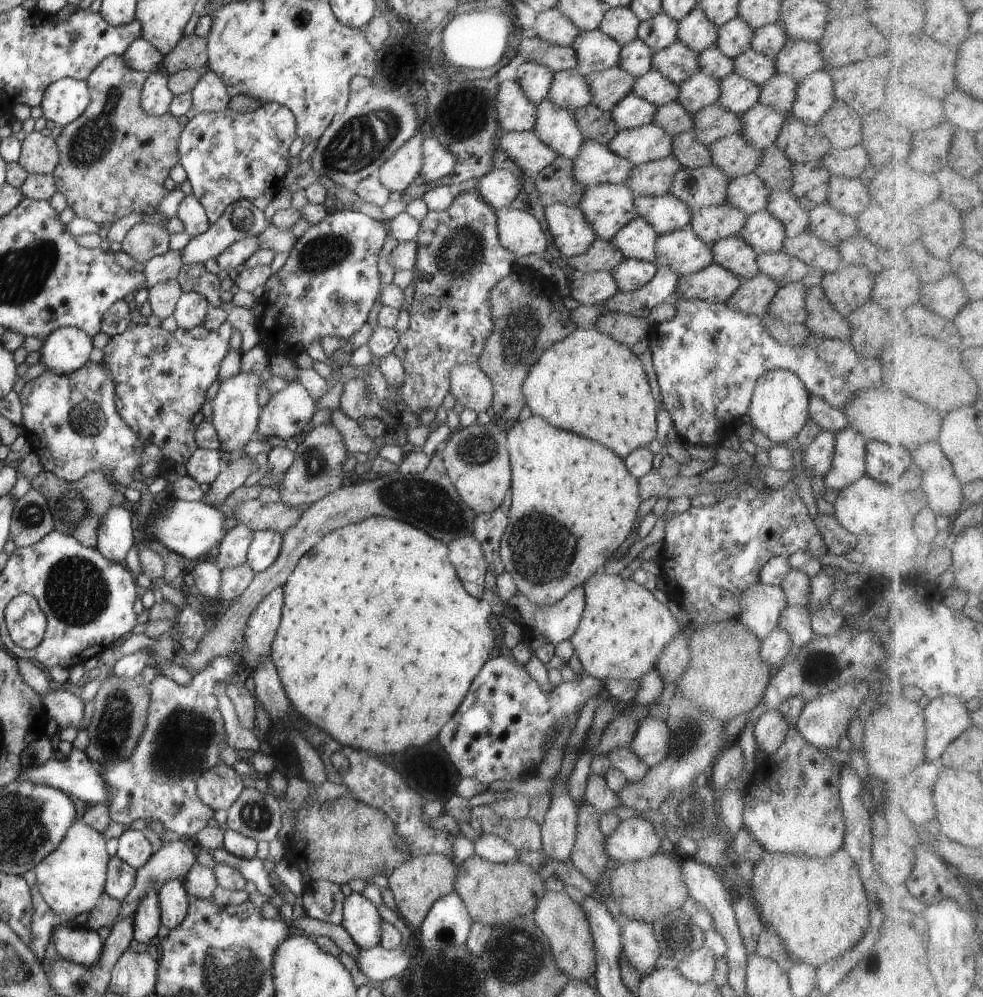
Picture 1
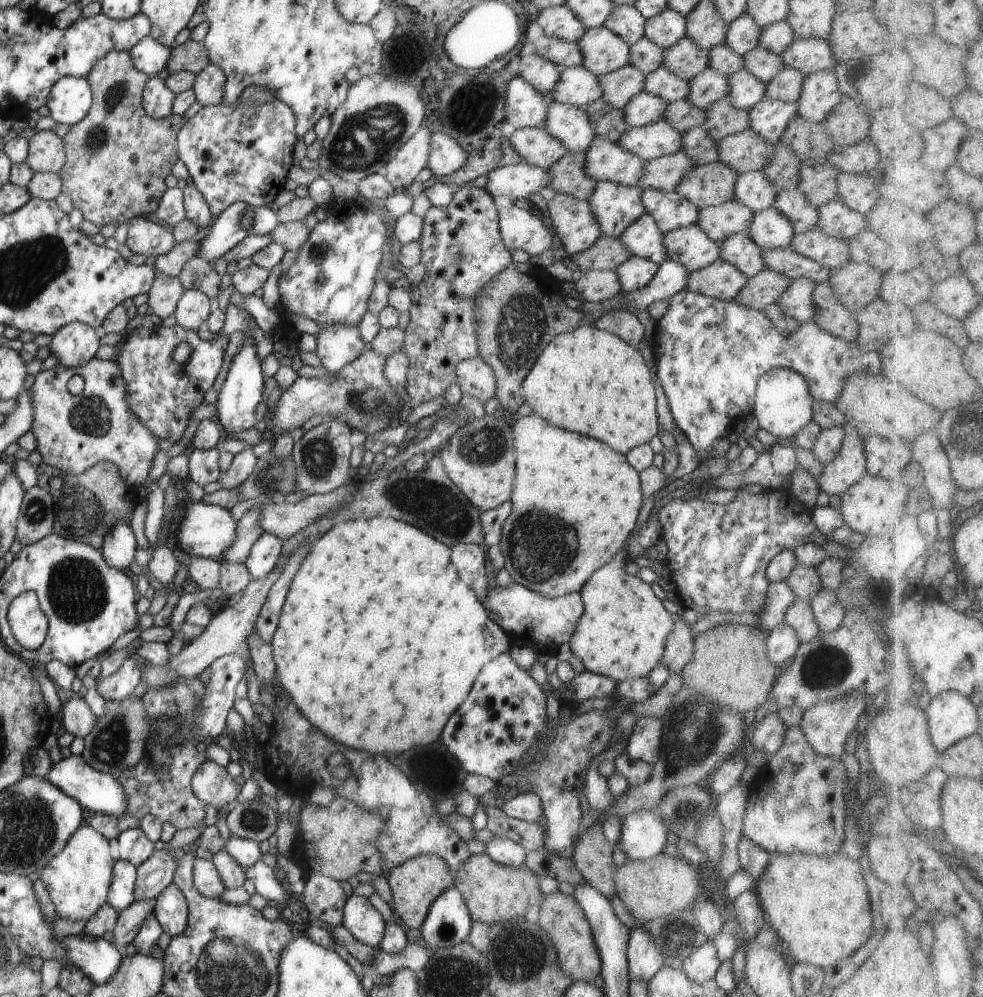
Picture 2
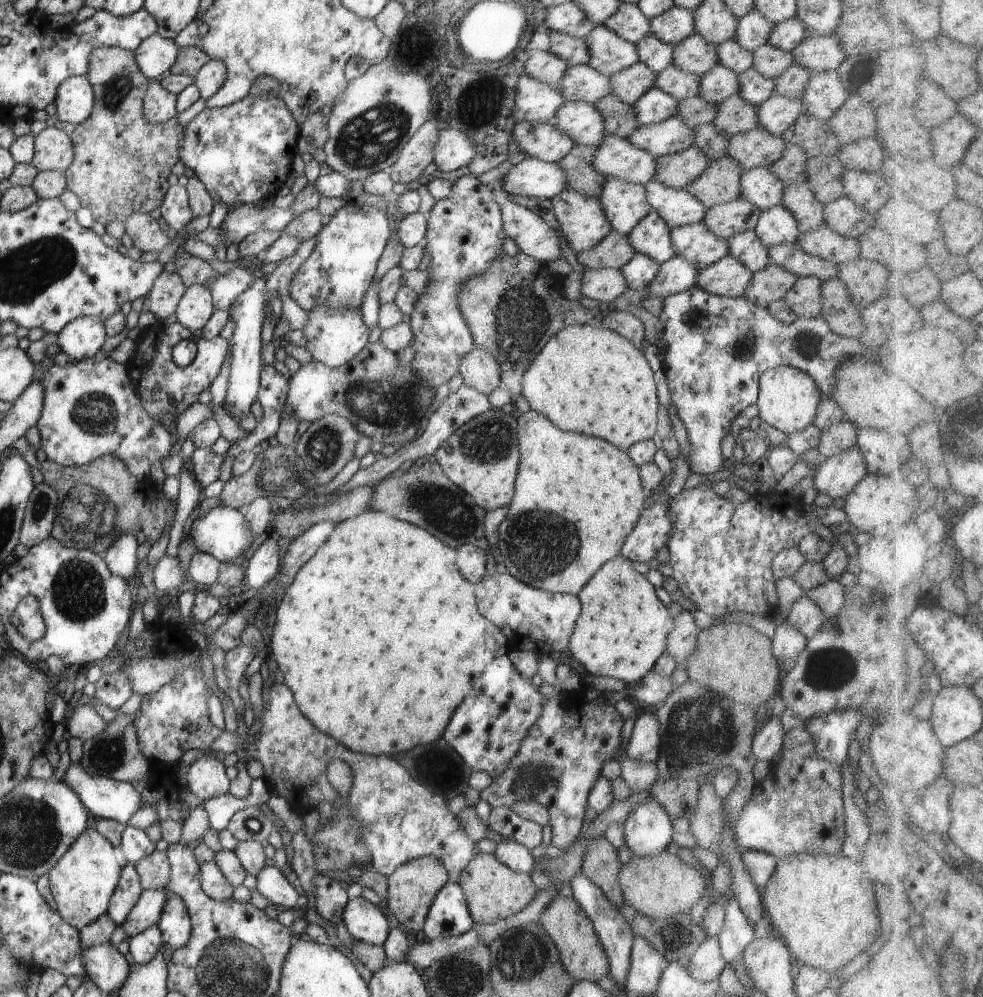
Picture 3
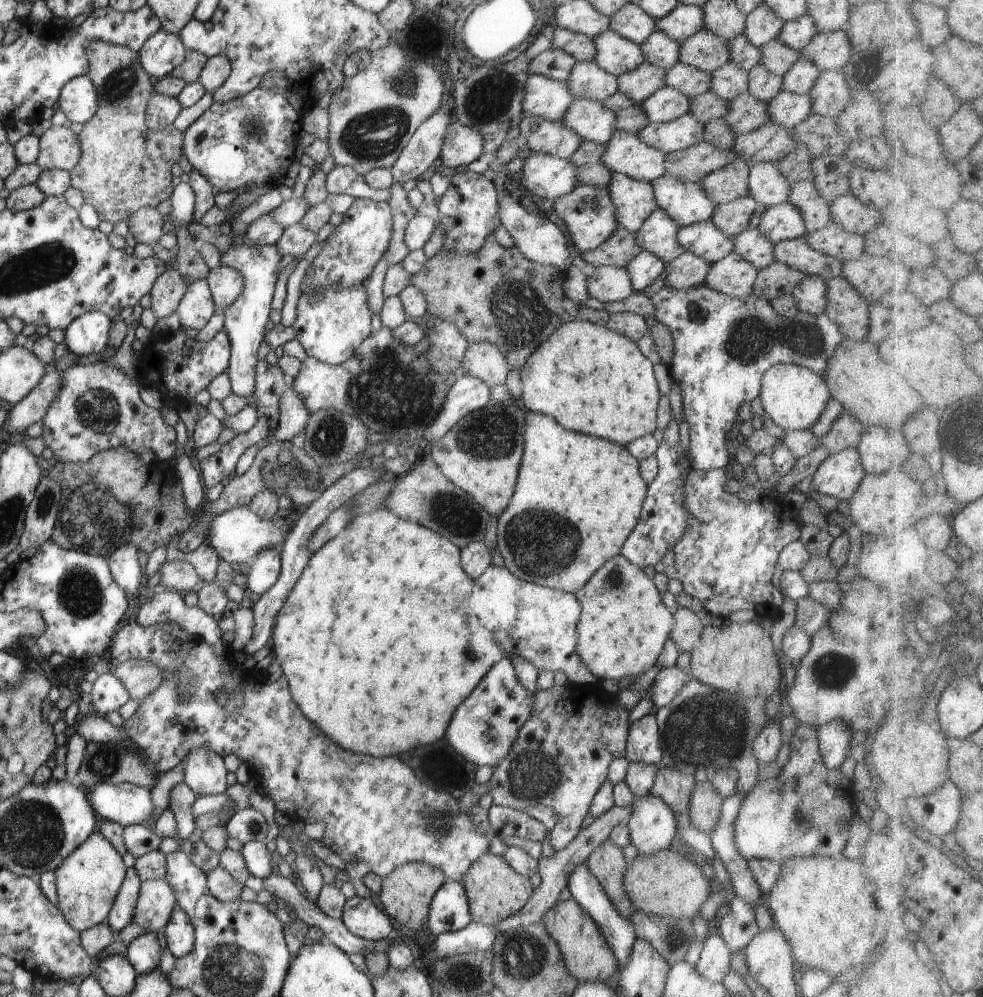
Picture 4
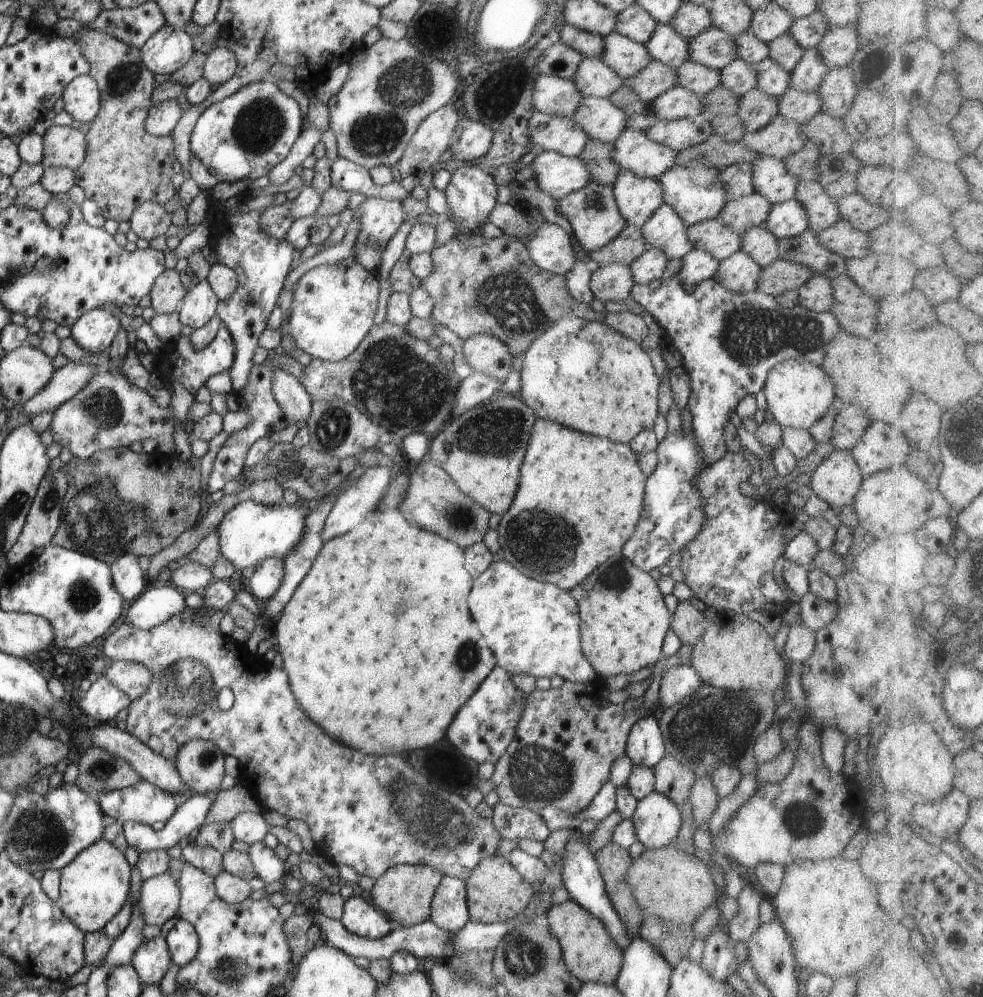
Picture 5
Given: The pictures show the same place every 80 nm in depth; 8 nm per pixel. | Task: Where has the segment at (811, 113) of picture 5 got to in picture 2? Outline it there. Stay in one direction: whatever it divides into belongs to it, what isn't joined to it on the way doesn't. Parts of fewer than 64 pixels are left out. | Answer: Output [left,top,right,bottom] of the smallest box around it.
[749,96,798,145]

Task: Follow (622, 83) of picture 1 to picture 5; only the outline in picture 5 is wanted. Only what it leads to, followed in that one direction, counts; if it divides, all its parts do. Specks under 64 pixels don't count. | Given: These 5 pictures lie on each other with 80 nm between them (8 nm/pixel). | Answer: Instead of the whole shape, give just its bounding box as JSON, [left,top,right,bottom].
[624,59,678,103]

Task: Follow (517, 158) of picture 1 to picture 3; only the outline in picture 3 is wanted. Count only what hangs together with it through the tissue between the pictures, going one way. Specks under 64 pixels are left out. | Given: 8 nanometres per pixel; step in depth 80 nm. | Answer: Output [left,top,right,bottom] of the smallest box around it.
[513,121,575,163]

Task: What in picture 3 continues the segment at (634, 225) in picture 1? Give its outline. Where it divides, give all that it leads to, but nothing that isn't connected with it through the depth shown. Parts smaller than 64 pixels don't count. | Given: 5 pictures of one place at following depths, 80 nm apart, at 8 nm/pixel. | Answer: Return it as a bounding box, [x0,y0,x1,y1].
[627,210,676,264]

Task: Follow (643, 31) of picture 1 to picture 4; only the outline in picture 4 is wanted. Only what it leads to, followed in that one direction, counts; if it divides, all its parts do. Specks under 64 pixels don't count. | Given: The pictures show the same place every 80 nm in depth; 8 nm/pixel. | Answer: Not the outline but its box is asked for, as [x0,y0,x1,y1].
[657,3,704,43]

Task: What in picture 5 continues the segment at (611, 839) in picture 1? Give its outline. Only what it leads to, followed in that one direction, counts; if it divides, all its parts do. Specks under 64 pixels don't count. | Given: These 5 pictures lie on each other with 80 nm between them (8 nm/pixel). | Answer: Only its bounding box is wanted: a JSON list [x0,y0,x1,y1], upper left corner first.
[631,791,682,849]

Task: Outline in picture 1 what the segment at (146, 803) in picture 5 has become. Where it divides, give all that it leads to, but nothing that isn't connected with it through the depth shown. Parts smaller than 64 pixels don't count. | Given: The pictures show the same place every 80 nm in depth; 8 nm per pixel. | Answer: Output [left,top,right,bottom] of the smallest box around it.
[16,746,107,805]

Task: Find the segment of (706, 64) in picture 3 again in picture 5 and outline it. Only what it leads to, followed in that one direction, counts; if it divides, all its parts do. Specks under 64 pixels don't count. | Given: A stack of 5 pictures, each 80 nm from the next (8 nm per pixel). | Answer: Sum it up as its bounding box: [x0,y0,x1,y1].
[690,27,736,71]

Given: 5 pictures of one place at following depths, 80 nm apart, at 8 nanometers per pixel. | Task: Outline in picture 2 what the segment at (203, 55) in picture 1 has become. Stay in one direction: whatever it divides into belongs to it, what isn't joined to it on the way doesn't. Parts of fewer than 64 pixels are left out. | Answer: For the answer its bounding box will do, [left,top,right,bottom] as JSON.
[166,38,209,75]

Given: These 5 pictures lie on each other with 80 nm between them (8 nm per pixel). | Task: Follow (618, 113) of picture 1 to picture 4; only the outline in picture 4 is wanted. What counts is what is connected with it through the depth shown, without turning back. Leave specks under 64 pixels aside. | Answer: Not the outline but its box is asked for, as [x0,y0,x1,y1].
[641,85,691,123]

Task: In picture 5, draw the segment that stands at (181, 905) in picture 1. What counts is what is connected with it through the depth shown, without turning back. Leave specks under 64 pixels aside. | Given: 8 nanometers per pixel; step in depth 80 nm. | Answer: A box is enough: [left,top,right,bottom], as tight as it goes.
[165,917,200,968]

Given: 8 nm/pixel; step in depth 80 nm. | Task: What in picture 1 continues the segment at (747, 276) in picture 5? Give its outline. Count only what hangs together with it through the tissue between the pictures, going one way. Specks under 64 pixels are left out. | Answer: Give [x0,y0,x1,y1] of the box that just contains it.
[673,263,743,303]

